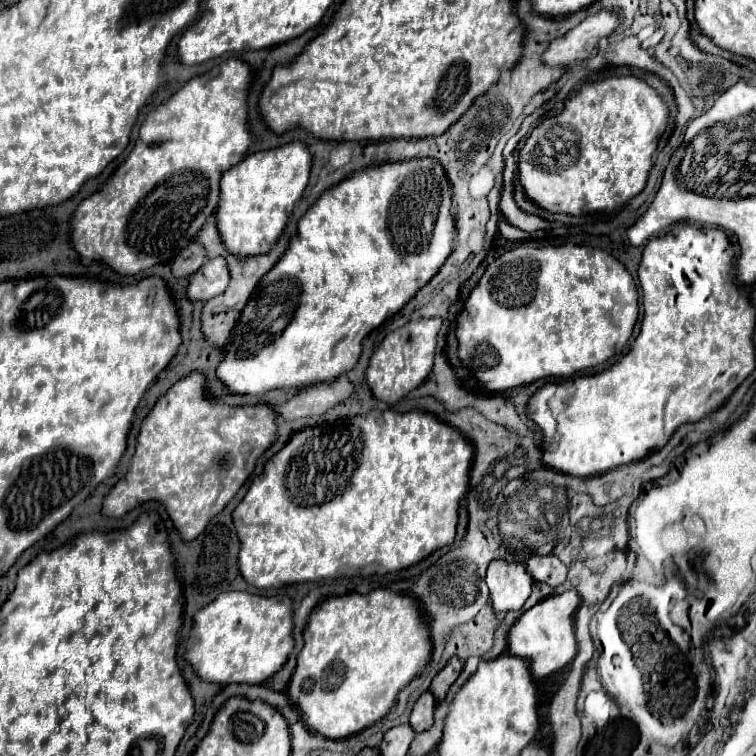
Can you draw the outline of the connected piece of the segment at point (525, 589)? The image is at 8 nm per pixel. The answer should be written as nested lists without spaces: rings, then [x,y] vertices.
[[[495,560],[489,564],[487,578],[489,602],[495,614],[519,610],[531,596],[533,578],[525,572],[525,564],[509,564]]]

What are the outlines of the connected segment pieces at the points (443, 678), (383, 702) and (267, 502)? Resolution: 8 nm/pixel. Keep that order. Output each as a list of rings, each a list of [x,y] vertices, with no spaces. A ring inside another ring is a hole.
[[[453,658],[453,660],[433,678],[433,682],[431,682],[431,694],[435,696],[437,702],[441,702],[441,700],[445,698],[445,694],[447,694],[449,688],[451,688],[451,684],[457,680],[461,668],[463,668],[463,664],[461,664],[457,658]]]
[[[377,588],[369,594],[331,596],[311,612],[309,620],[303,632],[305,646],[297,656],[297,670],[289,682],[287,694],[299,710],[301,720],[313,732],[331,740],[349,738],[387,716],[399,692],[419,676],[431,660],[433,644],[429,628],[419,612],[419,602],[411,596],[395,594],[389,588]]]
[[[371,410],[365,416],[353,416],[353,418],[305,428],[305,430],[293,434],[291,440],[287,442],[287,446],[265,464],[263,474],[253,478],[245,498],[239,502],[239,506],[233,512],[237,536],[243,542],[241,552],[239,552],[239,572],[251,586],[279,588],[283,584],[293,584],[293,582],[315,582],[315,580],[339,578],[339,576],[373,576],[373,574],[381,576],[381,574],[409,568],[409,566],[425,560],[431,552],[453,544],[455,532],[457,532],[457,522],[459,522],[461,498],[469,486],[471,462],[473,462],[473,446],[465,438],[465,434],[461,434],[457,428],[449,426],[447,422],[439,422],[429,412],[399,414],[393,410],[387,410],[387,412]]]

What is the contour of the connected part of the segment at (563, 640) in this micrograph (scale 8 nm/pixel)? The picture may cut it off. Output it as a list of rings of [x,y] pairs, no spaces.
[[[575,590],[553,594],[533,608],[529,608],[511,628],[507,636],[509,652],[521,658],[531,660],[531,672],[535,678],[549,676],[569,664],[577,654],[577,640],[575,640],[575,612],[579,608],[579,594]]]

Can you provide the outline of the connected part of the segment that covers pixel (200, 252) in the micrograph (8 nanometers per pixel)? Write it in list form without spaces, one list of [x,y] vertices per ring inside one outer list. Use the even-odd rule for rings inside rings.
[[[191,242],[183,252],[179,252],[179,256],[175,258],[171,272],[177,278],[189,278],[193,272],[197,272],[203,262],[207,260],[207,252],[199,242]]]

